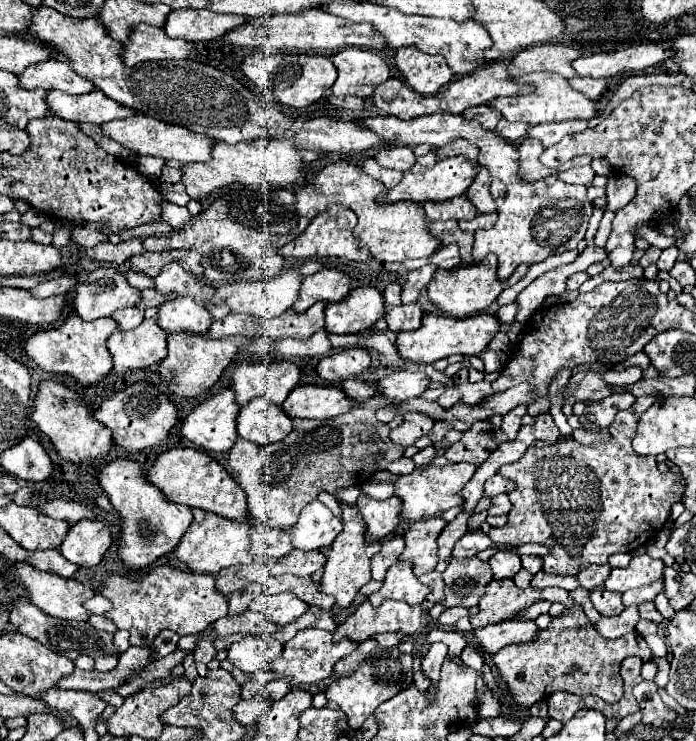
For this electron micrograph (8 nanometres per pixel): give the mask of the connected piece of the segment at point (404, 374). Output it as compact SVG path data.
M395 371L395 373L379 379L381 391L393 401L417 397L429 387L429 383L431 383L431 379L425 373L409 373L409 371Z

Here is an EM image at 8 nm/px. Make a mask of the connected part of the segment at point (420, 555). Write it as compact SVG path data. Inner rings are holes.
M441 517L421 519L409 527L409 531L403 535L405 539L405 551L401 559L409 559L413 563L413 571L417 577L423 573L435 571L439 557L437 557L437 537L441 535L443 527L447 525Z

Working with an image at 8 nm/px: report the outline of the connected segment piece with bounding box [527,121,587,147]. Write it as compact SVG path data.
M569 121L569 123L545 123L545 125L537 125L537 127L529 127L527 137L531 139L539 139L543 143L543 147L551 147L555 143L559 143L565 135L571 133L579 133L587 129L587 121Z

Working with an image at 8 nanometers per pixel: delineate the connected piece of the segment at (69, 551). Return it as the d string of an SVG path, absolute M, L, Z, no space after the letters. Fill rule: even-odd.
M81 519L69 529L65 543L59 547L59 551L65 559L77 563L79 567L93 567L103 559L111 543L111 529L105 523Z

